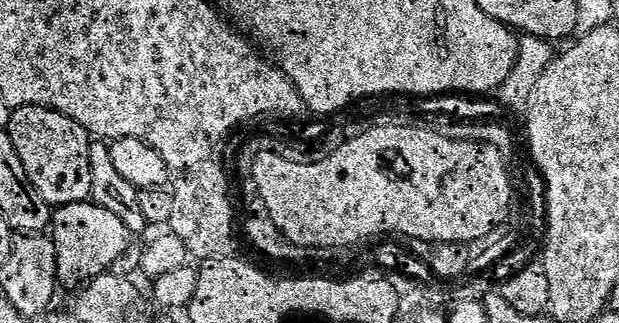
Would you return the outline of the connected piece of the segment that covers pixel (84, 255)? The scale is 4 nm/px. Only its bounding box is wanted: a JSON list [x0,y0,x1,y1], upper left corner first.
[50,201,132,290]

